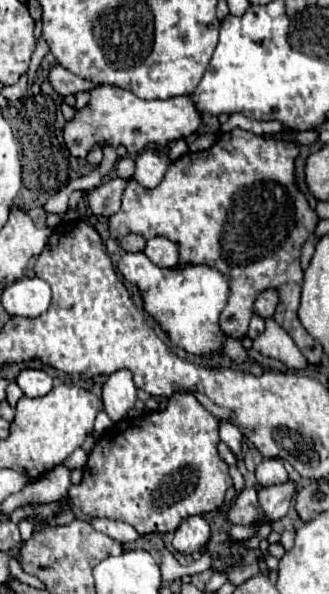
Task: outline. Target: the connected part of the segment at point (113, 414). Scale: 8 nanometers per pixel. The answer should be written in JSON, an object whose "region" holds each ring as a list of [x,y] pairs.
{"region":[[[127,369],[113,373],[103,385],[103,407],[113,423],[119,423],[127,417],[137,401],[137,389],[133,383],[133,375]]]}

